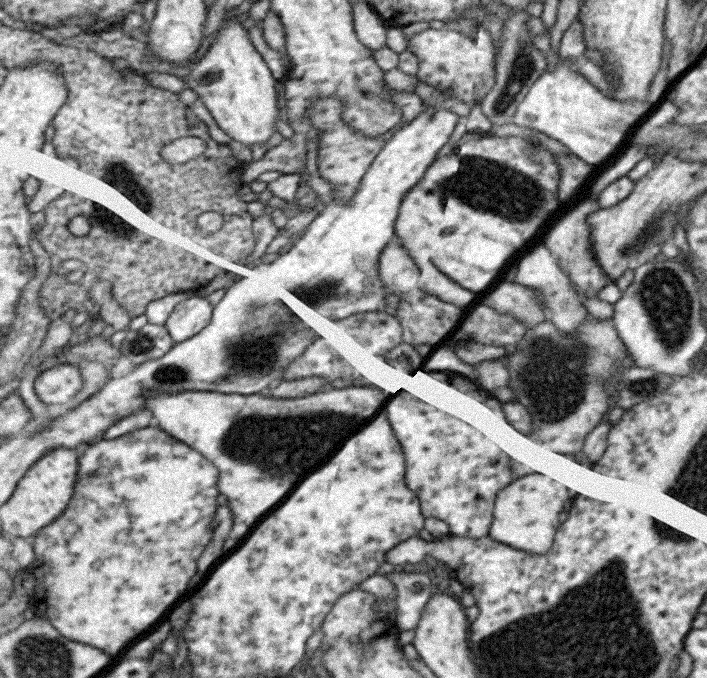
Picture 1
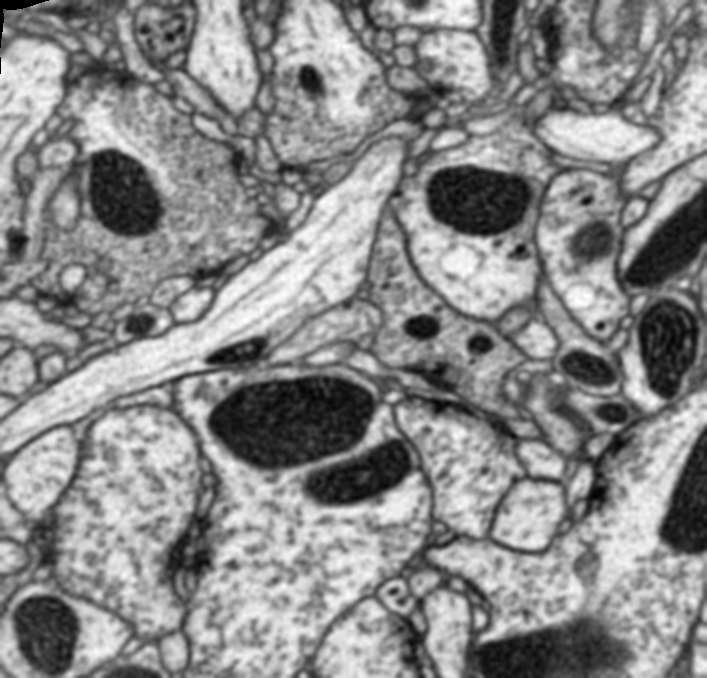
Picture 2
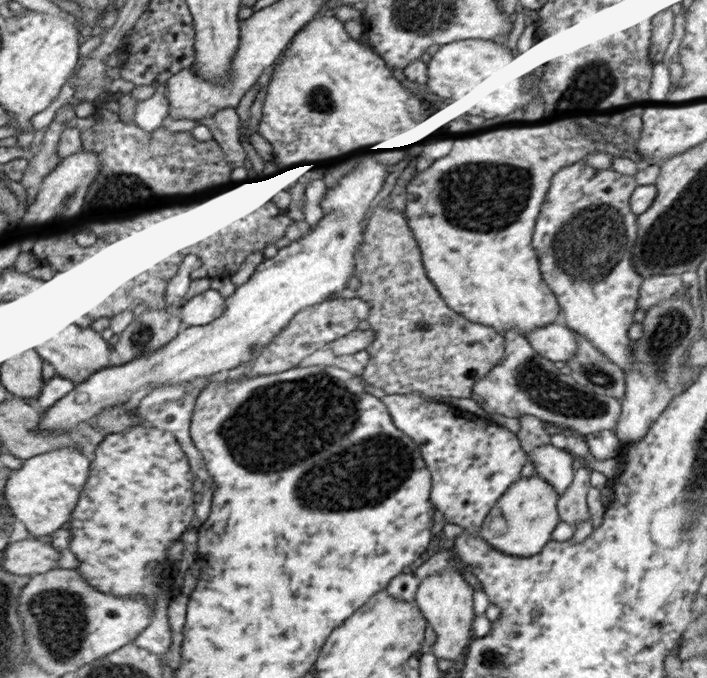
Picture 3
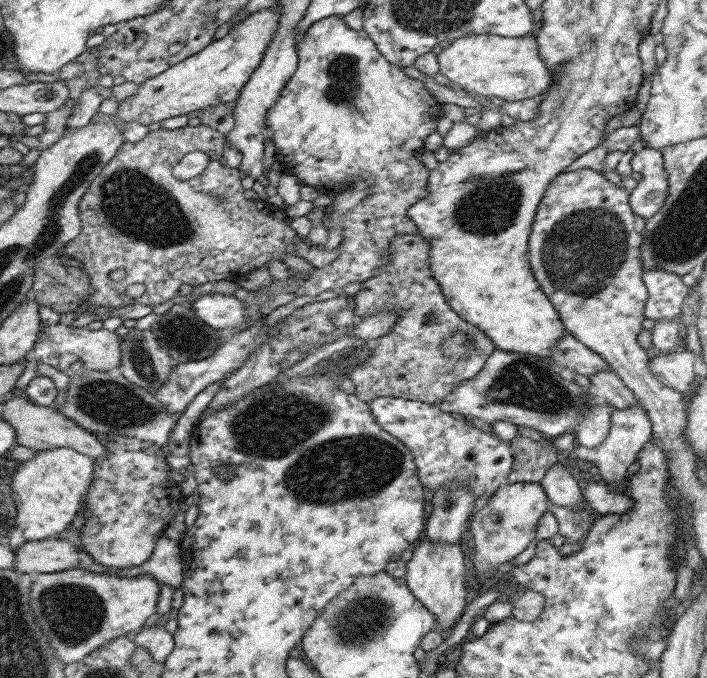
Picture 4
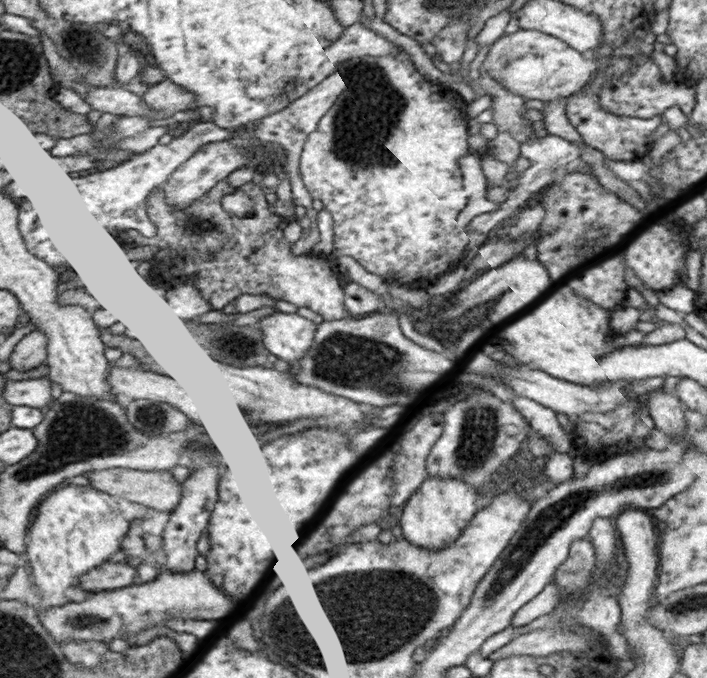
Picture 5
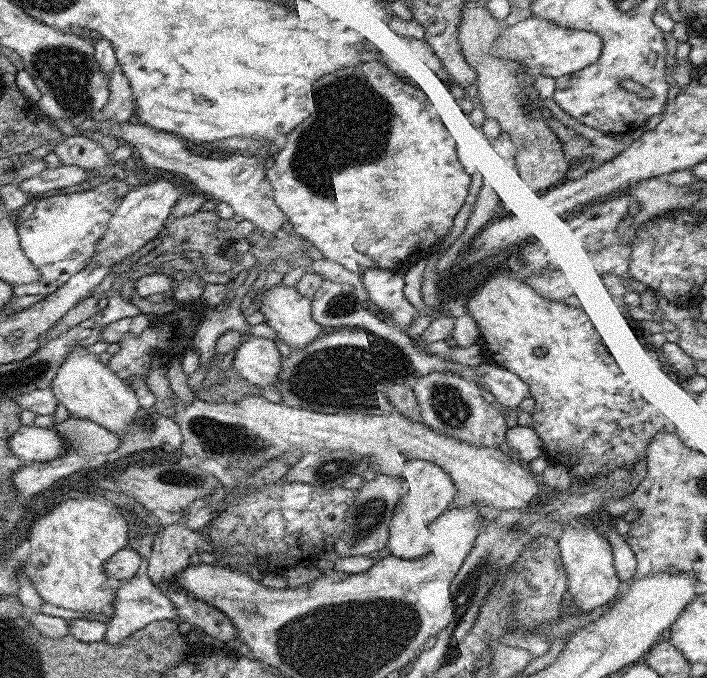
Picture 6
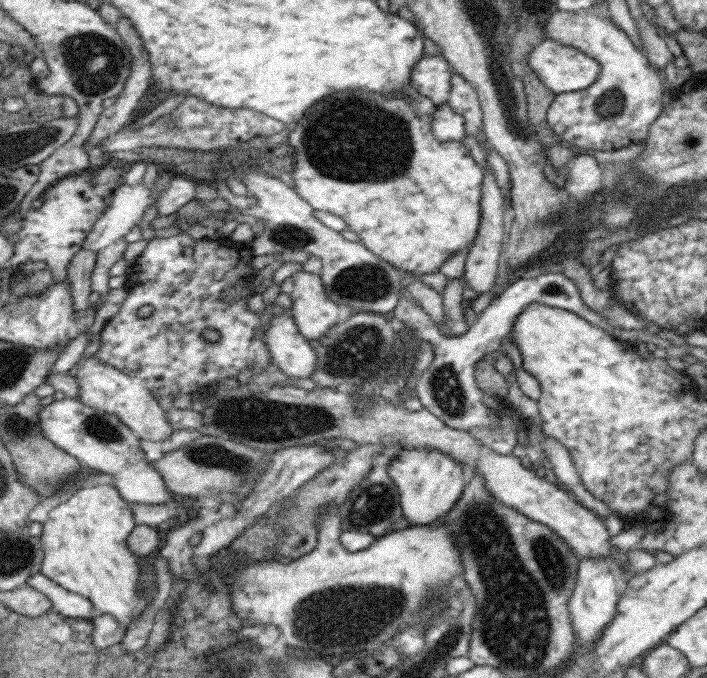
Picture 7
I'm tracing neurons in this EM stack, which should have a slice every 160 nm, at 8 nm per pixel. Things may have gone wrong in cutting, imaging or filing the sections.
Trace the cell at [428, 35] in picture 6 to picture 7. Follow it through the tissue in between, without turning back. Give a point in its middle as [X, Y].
[463, 99]

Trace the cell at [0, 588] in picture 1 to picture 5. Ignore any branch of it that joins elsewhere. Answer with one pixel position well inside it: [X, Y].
[110, 576]

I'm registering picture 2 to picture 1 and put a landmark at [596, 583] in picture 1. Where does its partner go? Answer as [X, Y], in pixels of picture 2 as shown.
[603, 588]

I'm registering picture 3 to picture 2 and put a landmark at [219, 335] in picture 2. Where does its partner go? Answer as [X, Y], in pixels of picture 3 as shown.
[224, 338]

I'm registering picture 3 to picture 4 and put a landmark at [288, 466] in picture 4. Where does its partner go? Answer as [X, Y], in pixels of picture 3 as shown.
[293, 470]

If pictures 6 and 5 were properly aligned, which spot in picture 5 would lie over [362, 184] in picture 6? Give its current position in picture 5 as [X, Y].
[398, 199]

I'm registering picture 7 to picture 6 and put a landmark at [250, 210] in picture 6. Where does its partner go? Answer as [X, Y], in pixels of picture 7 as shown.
[260, 186]

